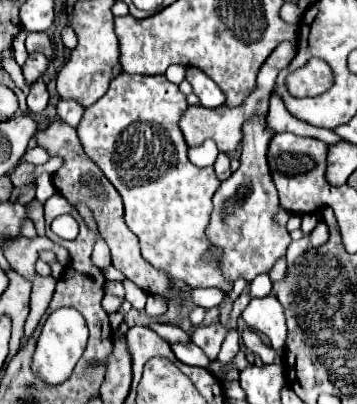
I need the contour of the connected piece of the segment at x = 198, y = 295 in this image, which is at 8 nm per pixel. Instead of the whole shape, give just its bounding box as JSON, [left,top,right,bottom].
[193,289,223,309]

